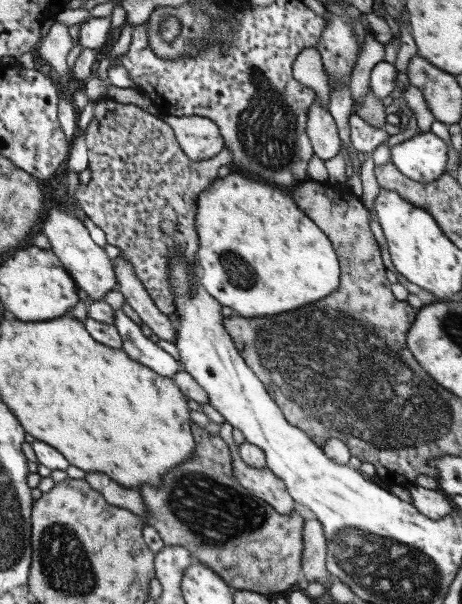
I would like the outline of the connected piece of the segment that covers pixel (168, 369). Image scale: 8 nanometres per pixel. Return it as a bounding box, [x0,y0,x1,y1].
[115,310,181,376]

